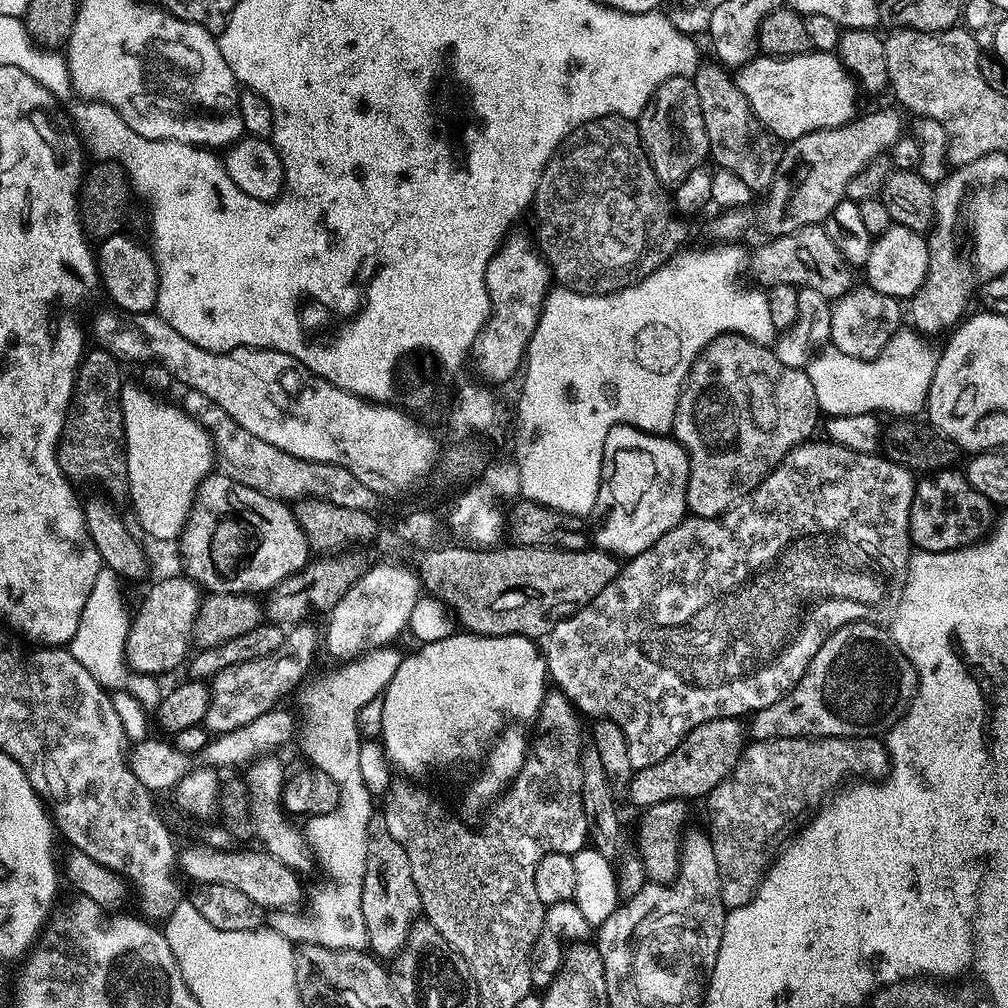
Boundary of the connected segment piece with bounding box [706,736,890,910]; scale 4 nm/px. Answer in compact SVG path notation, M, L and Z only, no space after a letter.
M799 736L752 740L740 755L732 773L722 778L722 782L718 782L718 786L714 786L706 798L706 835L714 846L714 862L718 862L720 875L720 897L725 909L746 906L746 902L754 898L765 872L776 859L782 845L797 831L798 826L803 825L829 799L830 794L845 782L879 782L888 775L889 767L888 745L875 736Z

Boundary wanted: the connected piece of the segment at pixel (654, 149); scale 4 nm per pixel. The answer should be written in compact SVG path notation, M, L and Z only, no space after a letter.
M679 76L662 82L640 117L637 117L636 125L645 157L661 185L675 186L681 183L690 172L703 167L709 159L709 138L696 83L691 77Z

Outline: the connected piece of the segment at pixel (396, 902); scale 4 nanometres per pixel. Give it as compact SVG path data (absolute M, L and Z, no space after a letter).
M373 814L368 823L366 834L366 870L362 878L362 898L360 899L362 910L362 936L368 939L367 951L377 958L395 958L404 948L406 938L410 934L412 925L421 919L420 895L418 886L414 886L414 874L410 874L410 858L406 858L406 850L398 842L394 842L394 834L386 830L386 822L383 815Z

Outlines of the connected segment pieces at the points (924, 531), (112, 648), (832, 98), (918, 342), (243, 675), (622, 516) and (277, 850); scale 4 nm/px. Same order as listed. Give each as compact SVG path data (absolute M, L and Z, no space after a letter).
M945 470L925 475L916 485L910 506L908 532L921 552L949 552L978 544L991 533L993 503L970 487L963 471Z
M107 570L100 571L98 578L94 578L94 590L90 590L86 606L82 606L82 618L78 618L78 630L70 645L72 656L78 658L106 690L123 689L124 679L130 676L128 660L124 657L130 614L124 610L119 583L116 573Z
M809 50L800 56L781 57L760 54L735 69L734 81L748 103L749 110L781 142L791 142L802 138L802 134L810 134L823 128L840 128L855 115L855 81L845 71L840 57L831 52Z
M901 330L873 360L850 358L835 350L821 351L806 369L821 413L831 417L893 412L896 418L912 418L915 412L923 413L936 369L936 359L923 342L915 331Z
M301 622L287 629L282 646L278 646L274 654L266 654L266 658L254 658L254 662L238 662L238 666L226 666L226 670L210 681L212 698L210 710L206 710L204 728L212 734L234 731L275 709L288 690L296 687L311 670L316 647L319 649L321 644L321 633L316 633L312 622Z
M619 424L606 434L602 474L598 486L598 498L592 511L596 528L591 529L590 536L595 547L611 552L617 558L631 558L650 550L662 534L678 526L688 512L686 486L690 474L690 462L686 450L668 434L653 434L632 428L629 424Z
M275 755L264 756L247 765L246 774L242 779L248 786L248 797L250 798L250 810L256 827L256 840L261 844L263 851L269 852L282 866L289 868L291 872L305 874L314 868L314 853L303 827L300 828L295 819L284 810L284 781L286 771L279 764Z

